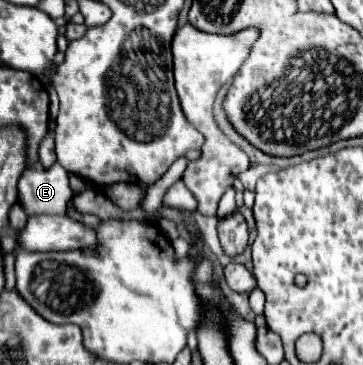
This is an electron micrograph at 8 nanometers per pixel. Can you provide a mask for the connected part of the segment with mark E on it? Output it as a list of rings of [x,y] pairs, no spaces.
[[[35,162],[19,178],[19,204],[25,208],[27,216],[65,214],[71,196],[69,174],[59,164],[43,168],[41,162]]]

